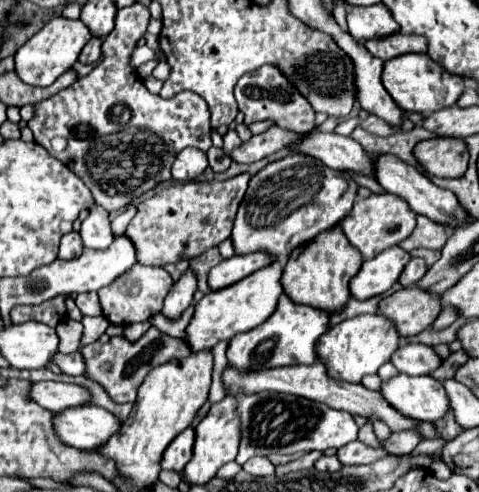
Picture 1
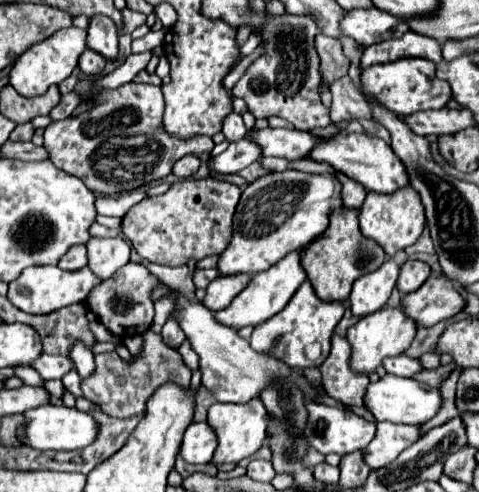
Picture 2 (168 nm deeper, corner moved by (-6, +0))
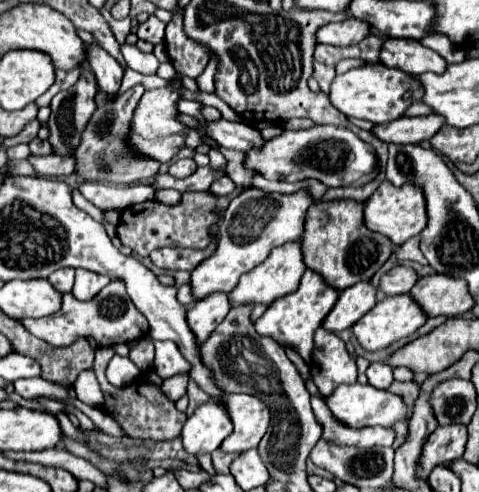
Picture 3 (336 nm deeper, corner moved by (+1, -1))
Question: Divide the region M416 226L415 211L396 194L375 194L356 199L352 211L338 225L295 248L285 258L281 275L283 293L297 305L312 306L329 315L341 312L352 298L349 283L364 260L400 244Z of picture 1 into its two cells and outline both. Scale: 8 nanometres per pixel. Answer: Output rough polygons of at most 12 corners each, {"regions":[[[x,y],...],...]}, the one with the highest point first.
{"regions":[[[390,193],[356,199],[338,226],[364,261],[408,238],[416,215]],[[336,225],[285,258],[283,293],[329,315],[361,253]]]}

